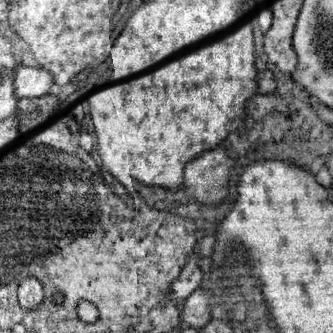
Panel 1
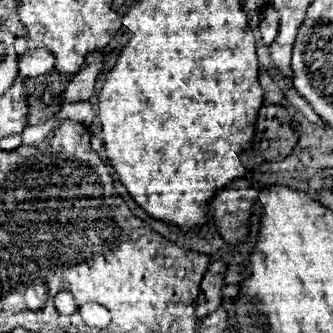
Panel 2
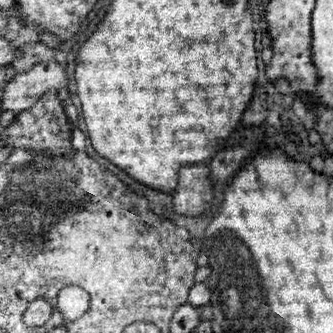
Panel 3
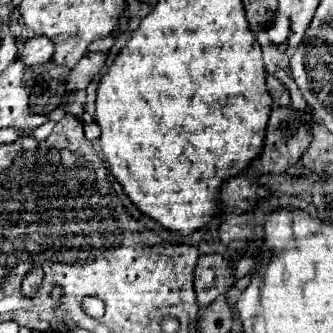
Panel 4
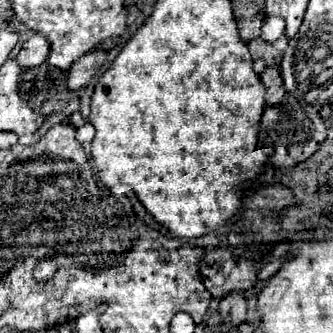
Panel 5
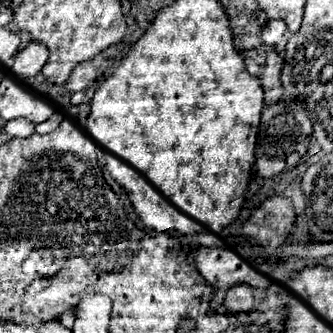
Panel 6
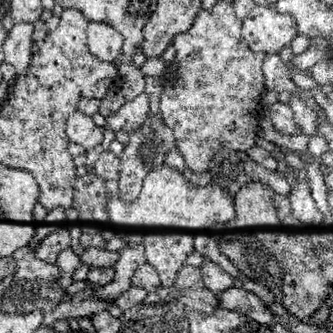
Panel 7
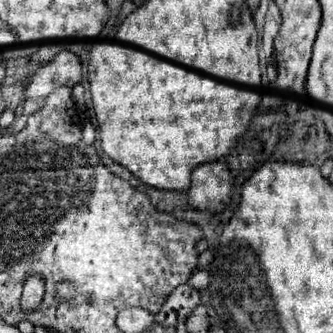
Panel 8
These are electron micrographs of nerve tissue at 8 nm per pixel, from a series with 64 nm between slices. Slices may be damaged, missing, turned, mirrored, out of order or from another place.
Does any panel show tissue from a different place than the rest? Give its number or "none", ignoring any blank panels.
7

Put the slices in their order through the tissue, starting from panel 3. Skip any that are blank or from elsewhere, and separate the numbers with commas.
3, 8, 1, 2, 4, 5, 6

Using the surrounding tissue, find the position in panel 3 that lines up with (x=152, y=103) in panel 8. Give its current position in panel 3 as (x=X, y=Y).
(x=142, y=108)

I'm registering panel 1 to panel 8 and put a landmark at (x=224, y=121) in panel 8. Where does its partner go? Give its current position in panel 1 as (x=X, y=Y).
(x=213, y=108)

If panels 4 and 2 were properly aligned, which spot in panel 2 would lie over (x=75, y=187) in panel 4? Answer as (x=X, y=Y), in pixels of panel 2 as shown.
(x=81, y=195)

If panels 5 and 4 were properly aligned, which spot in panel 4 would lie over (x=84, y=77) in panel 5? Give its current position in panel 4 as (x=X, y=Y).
(x=93, y=74)

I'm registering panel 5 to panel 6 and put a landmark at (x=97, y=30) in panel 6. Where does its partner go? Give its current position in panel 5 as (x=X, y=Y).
(x=104, y=20)

